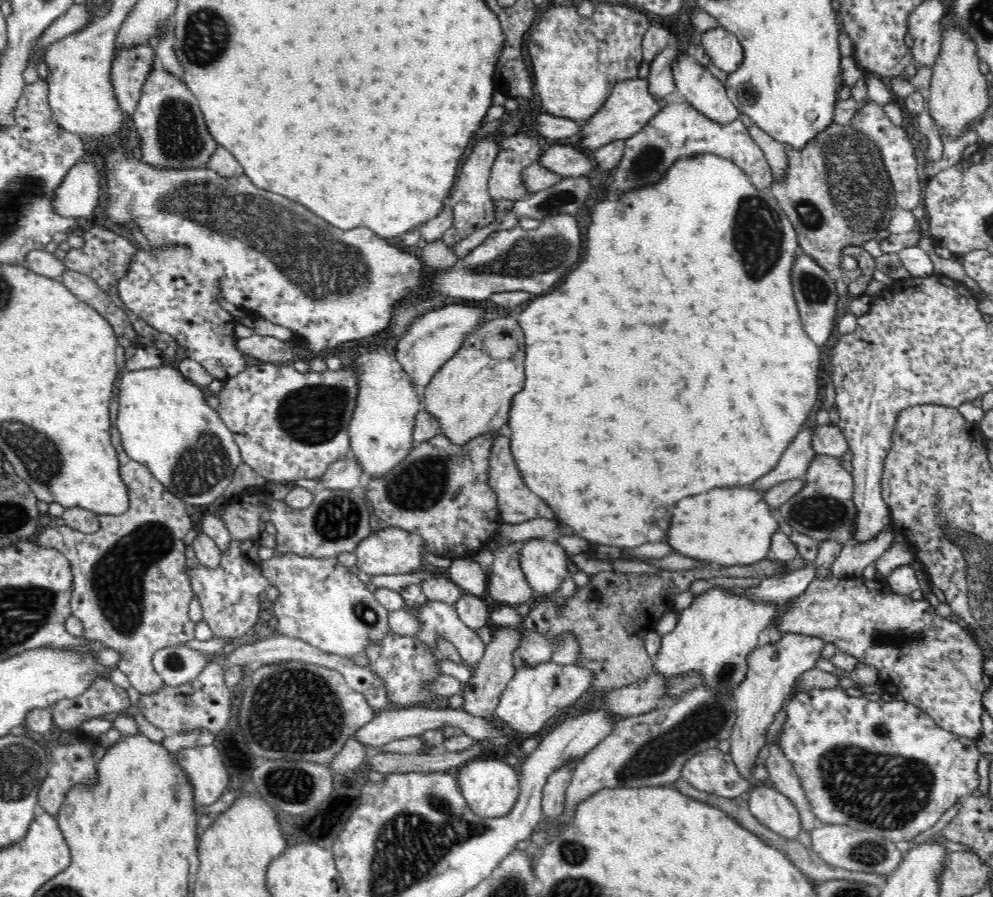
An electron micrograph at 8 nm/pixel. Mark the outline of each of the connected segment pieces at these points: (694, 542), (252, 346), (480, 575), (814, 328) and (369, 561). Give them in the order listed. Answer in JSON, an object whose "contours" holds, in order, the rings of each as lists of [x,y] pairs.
{"contours":[[[[750,486],[718,488],[706,494],[686,498],[672,508],[674,520],[668,532],[668,542],[676,548],[686,563],[717,564],[721,566],[750,566],[768,558],[778,521],[765,504],[764,491]]],[[[253,334],[246,338],[236,338],[236,347],[252,356],[258,361],[264,361],[274,365],[289,364],[294,362],[294,347],[296,342],[293,340],[282,341],[270,336]]],[[[472,556],[450,559],[451,565],[448,567],[449,579],[465,592],[482,598],[484,590],[487,588],[487,578],[482,567],[472,559]]],[[[799,251],[792,269],[793,295],[799,310],[804,332],[816,346],[824,346],[834,332],[836,324],[836,304],[840,300],[840,294],[836,292],[836,281],[831,272],[815,264],[810,256]]],[[[398,526],[386,527],[376,532],[371,532],[363,538],[355,548],[357,567],[362,572],[372,576],[380,574],[408,574],[420,568],[423,559],[424,538],[413,531],[402,530]]]]}

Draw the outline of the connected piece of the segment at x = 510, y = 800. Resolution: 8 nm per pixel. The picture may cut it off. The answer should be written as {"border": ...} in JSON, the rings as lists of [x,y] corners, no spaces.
{"border":[[[496,756],[486,760],[468,761],[455,770],[463,797],[474,814],[495,818],[507,814],[520,792],[520,779],[512,765]]]}

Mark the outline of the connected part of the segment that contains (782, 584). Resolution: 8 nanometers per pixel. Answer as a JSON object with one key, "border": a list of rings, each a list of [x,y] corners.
{"border":[[[810,563],[802,569],[777,579],[766,577],[761,580],[762,584],[754,590],[754,595],[764,595],[764,597],[774,599],[774,604],[782,604],[786,599],[802,594],[807,583],[814,578],[816,571],[813,563]]]}

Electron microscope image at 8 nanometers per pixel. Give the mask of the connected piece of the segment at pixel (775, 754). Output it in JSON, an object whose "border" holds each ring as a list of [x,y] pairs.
{"border":[[[767,743],[769,757],[766,759],[765,767],[767,768],[768,783],[775,787],[776,790],[785,794],[797,807],[800,818],[801,828],[808,832],[812,827],[820,823],[818,818],[812,814],[806,796],[799,786],[798,776],[795,776],[794,769],[791,768],[791,762],[783,756],[779,743]]]}

